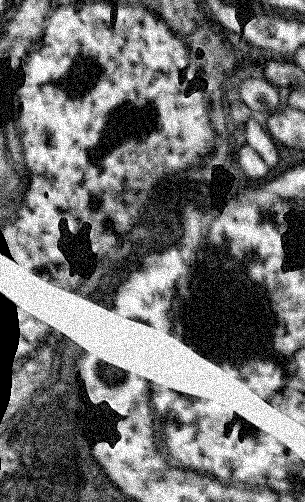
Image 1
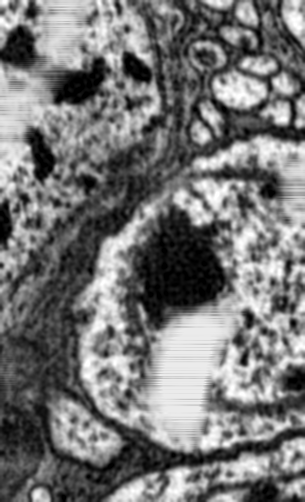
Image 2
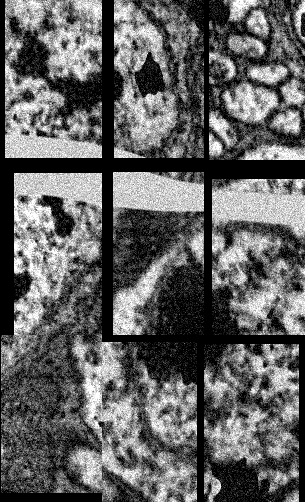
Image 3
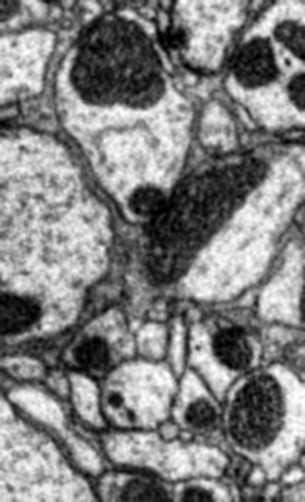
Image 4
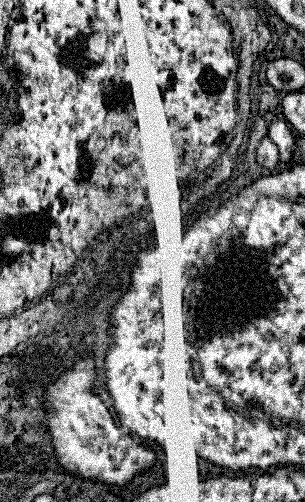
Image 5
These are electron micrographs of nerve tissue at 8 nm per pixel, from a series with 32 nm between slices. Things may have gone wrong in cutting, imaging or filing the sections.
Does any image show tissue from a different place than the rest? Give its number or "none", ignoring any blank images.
4

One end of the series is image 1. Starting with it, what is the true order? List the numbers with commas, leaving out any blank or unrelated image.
1, 3, 2, 5

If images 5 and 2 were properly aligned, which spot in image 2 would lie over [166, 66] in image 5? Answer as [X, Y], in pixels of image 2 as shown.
[91, 58]

